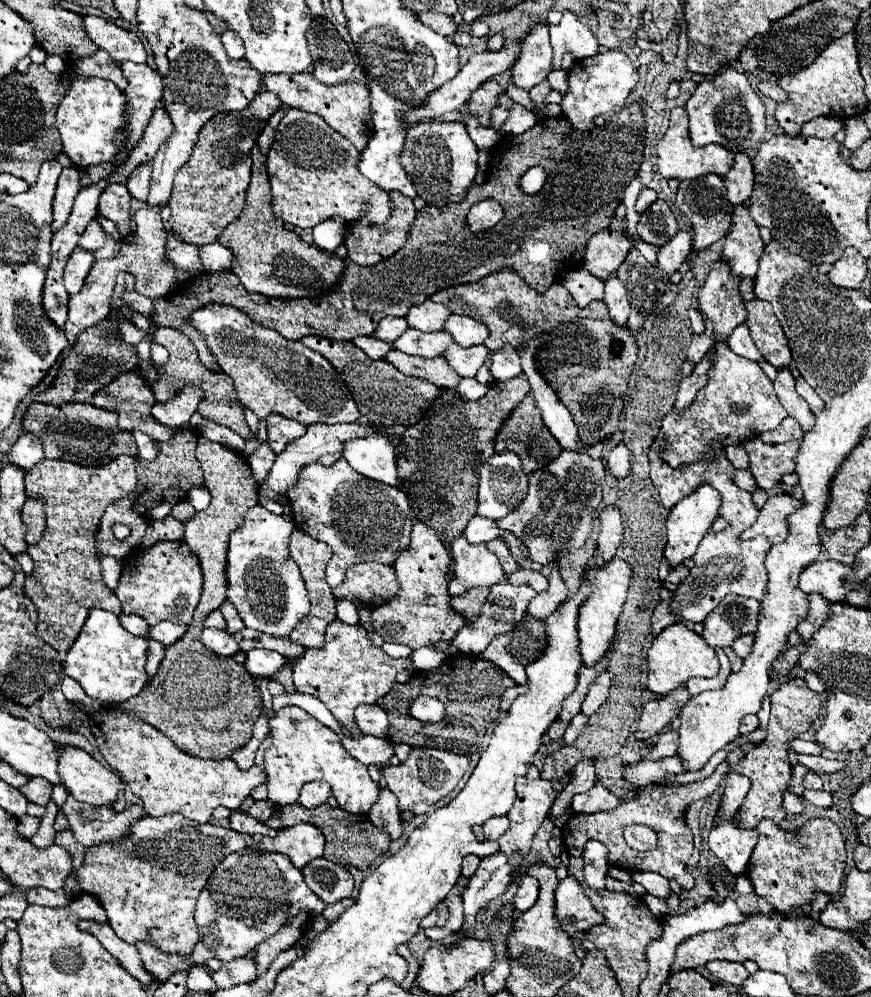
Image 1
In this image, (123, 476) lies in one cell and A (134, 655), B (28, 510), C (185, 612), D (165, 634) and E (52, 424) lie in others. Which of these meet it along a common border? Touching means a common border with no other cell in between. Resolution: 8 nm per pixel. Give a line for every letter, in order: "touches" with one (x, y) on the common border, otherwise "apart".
A: touches (84, 623)
B: touches (45, 518)
C: touches (118, 600)
D: apart
E: touches (90, 465)

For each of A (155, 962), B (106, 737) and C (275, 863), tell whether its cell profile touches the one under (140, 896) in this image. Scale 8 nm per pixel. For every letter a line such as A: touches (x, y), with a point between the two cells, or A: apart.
A: touches (160, 949)
B: touches (180, 814)
C: touches (200, 893)

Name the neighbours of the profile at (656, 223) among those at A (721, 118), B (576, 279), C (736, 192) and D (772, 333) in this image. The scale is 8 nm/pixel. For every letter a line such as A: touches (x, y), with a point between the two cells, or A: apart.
A: apart
B: apart
C: apart
D: apart

